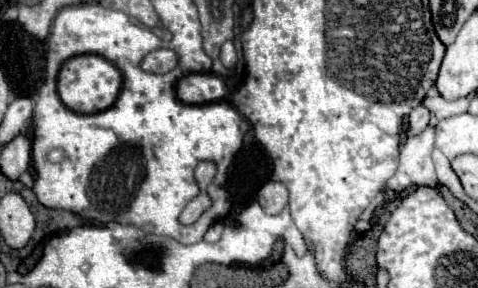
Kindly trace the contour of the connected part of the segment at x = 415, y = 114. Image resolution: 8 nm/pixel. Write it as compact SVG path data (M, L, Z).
M419 105L419 107L415 107L415 109L411 111L411 115L409 115L409 127L407 127L405 135L407 135L407 137L419 135L427 125L429 125L429 111L427 111L427 107Z

